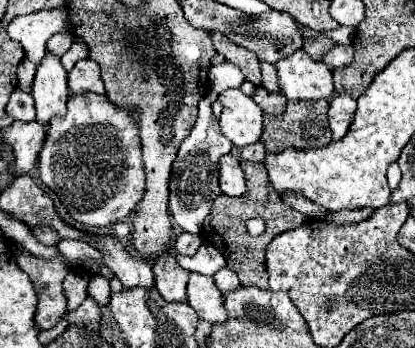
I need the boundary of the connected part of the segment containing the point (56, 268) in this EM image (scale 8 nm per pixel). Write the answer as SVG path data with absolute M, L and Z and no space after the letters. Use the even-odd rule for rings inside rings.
M29 251L19 253L17 263L29 275L37 291L37 329L53 329L67 311L67 299L61 285L65 275L71 271L69 263L63 255L55 255L53 259L41 259L31 255Z

